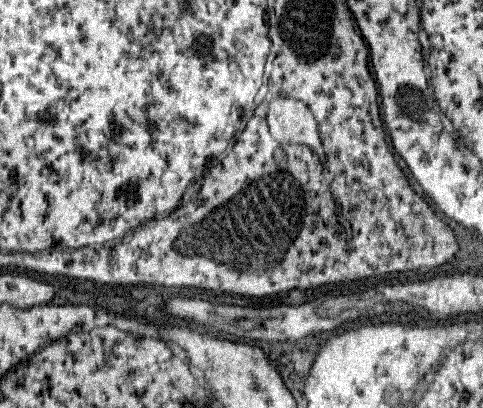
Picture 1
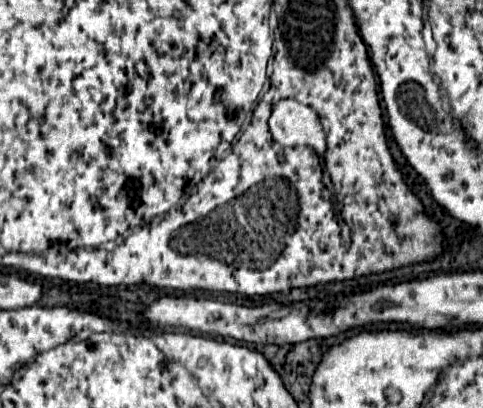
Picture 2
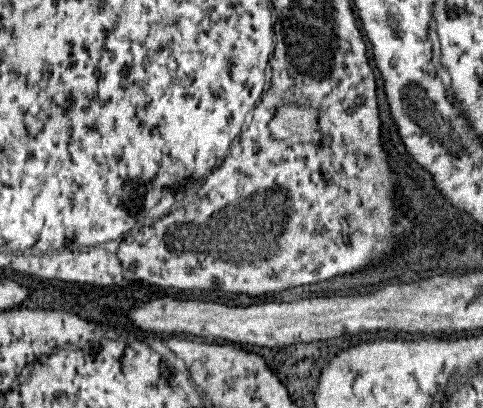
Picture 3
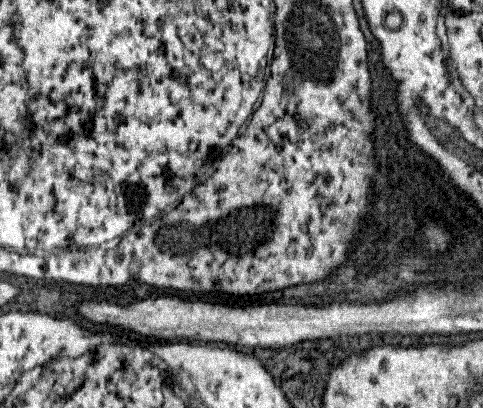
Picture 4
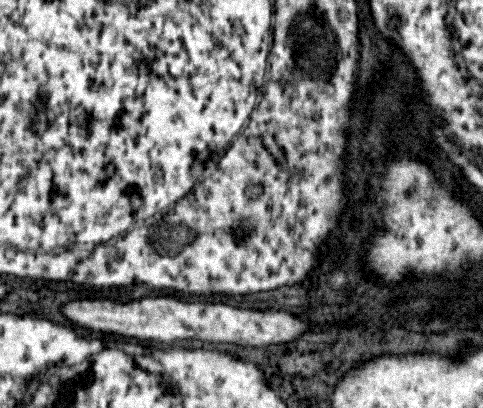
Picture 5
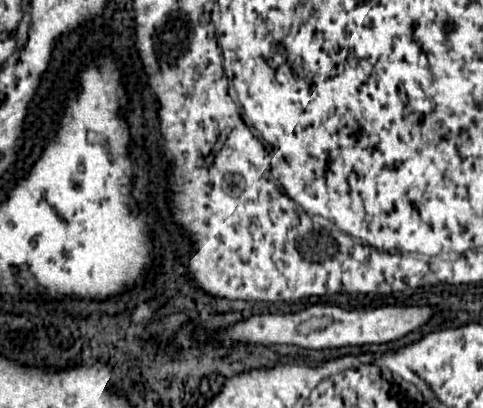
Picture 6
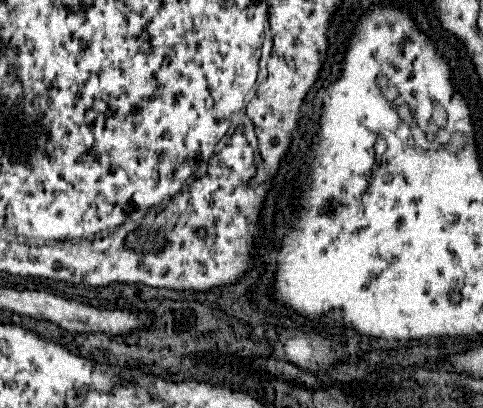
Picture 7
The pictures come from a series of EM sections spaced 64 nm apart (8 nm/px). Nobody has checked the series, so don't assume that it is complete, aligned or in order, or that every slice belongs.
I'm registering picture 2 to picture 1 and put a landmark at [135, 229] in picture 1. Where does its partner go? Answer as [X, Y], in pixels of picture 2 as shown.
[135, 229]

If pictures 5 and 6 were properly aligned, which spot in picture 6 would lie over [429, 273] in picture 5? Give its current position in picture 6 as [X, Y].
[58, 266]

